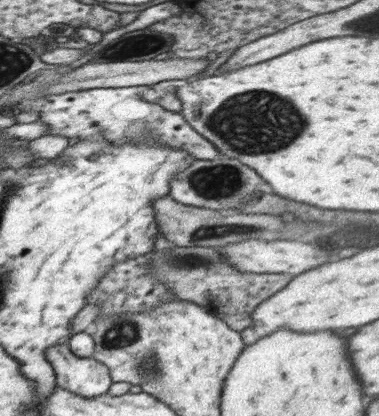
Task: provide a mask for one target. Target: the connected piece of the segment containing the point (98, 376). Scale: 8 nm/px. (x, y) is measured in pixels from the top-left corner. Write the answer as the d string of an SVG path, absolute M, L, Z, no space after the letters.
M68 343L52 346L46 352L52 364L58 387L82 397L96 397L107 393L113 384L108 367L94 357L80 358L69 349Z

